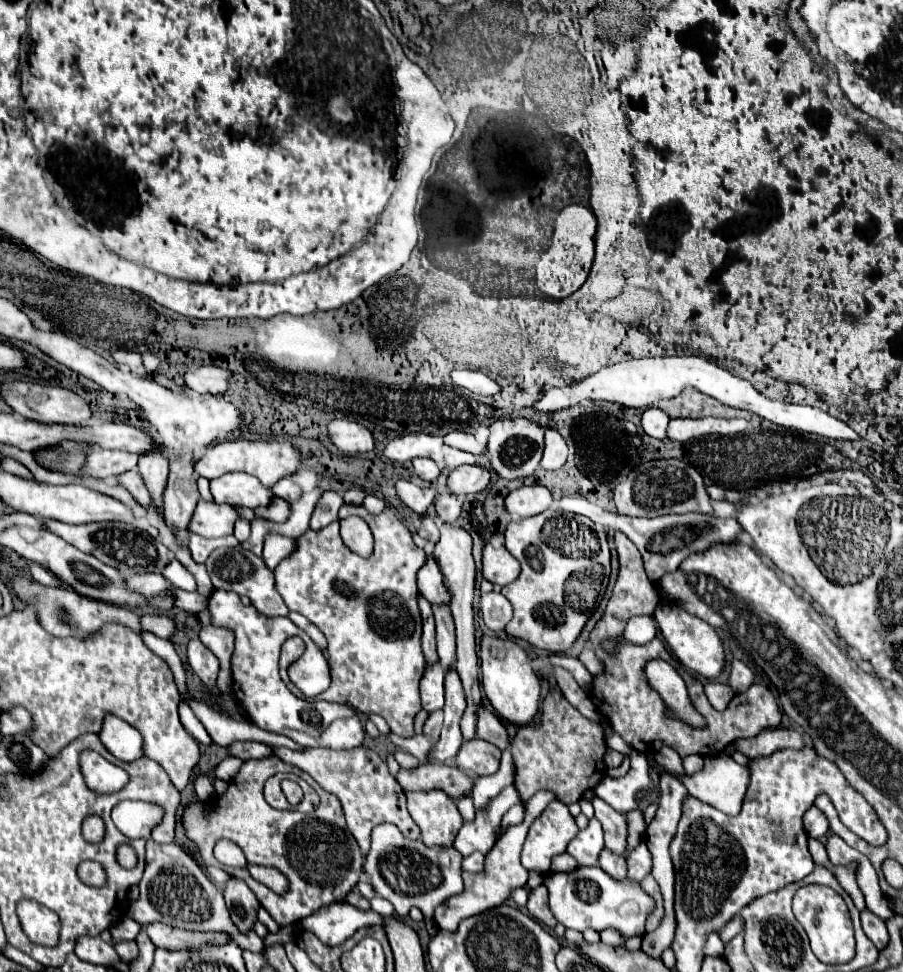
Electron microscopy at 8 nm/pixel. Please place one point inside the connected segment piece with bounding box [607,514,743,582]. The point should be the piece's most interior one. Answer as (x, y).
(664, 541)

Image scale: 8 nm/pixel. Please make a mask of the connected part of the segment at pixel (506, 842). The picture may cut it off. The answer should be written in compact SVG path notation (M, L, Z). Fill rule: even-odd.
M537 792L527 804L525 804L525 820L523 824L515 824L515 826L509 826L501 838L497 840L497 844L493 846L493 850L485 856L485 870L481 874L471 874L471 872L463 872L463 880L465 880L465 890L453 898L449 898L447 902L443 902L441 906L435 908L435 922L439 924L439 928L443 930L449 930L449 932L455 932L459 922L463 918L469 918L469 916L475 916L479 912L485 912L493 906L499 906L503 904L507 898L509 898L509 892L511 888L515 886L525 886L527 882L527 870L523 868L519 856L521 856L521 846L525 842L525 836L527 836L527 830L531 826L531 822L545 810L545 806L553 800L555 796L551 792Z

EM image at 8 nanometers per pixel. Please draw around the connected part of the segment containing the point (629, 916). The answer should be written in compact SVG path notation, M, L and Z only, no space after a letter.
M577 866L573 872L549 874L549 876L545 876L543 884L549 888L549 906L551 906L553 916L557 918L557 922L567 928L575 928L579 932L585 928L593 928L597 932L613 928L613 930L619 930L619 934L623 934L623 940L641 936L641 934L645 934L647 918L655 910L655 900L651 900L649 894L641 890L639 882L633 882L629 878L625 878L623 882L615 882L615 878L607 878L607 874L603 874L603 870L599 870L599 866Z

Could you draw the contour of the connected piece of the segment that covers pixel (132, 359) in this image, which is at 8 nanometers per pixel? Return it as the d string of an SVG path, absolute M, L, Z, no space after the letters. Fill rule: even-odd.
M118 348L112 350L111 355L115 359L119 369L130 370L131 373L138 375L139 377L145 378L147 376L140 353Z

